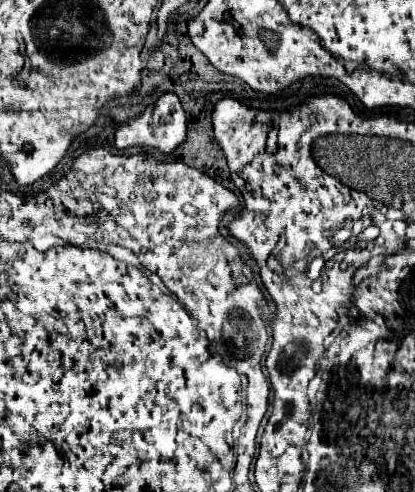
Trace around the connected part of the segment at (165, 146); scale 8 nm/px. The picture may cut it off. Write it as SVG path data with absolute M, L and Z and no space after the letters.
M176 93L160 95L158 101L152 107L148 107L140 117L128 119L126 123L118 123L114 133L114 145L118 149L140 145L140 147L156 147L162 153L172 153L184 139L186 139L186 115Z

